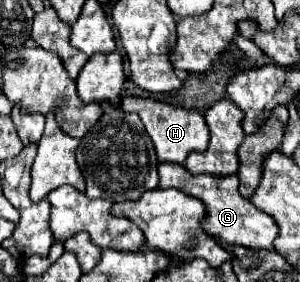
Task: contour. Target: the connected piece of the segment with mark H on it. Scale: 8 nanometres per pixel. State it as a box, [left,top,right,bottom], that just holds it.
[124,96,210,164]

